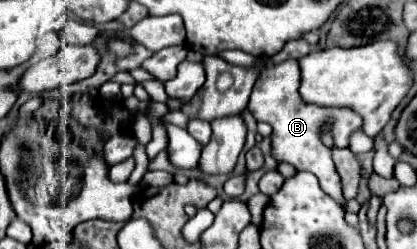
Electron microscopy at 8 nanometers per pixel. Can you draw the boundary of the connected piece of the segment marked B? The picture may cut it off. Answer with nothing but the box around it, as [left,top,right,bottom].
[247,60,361,204]

